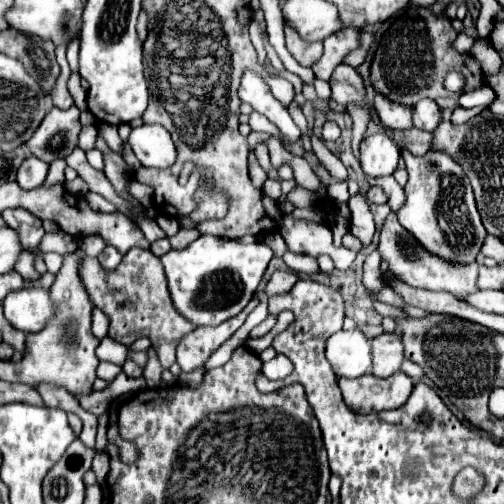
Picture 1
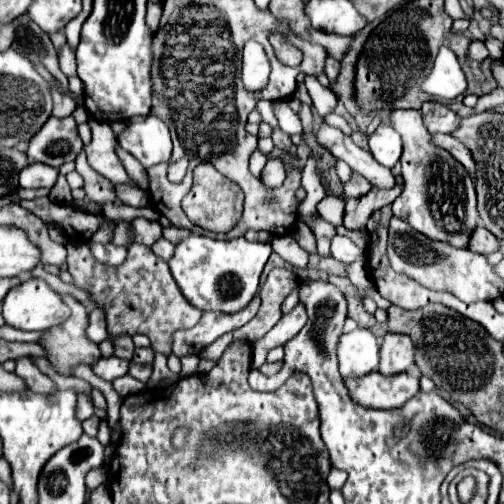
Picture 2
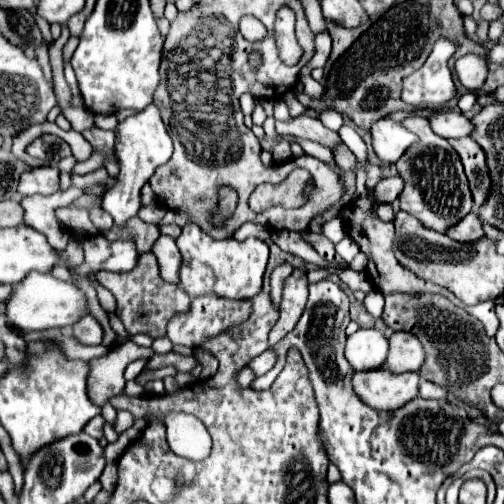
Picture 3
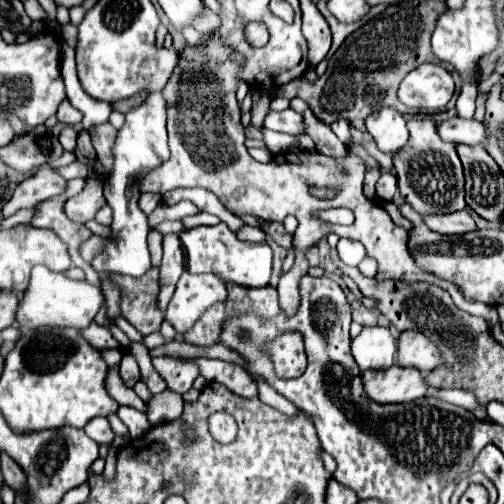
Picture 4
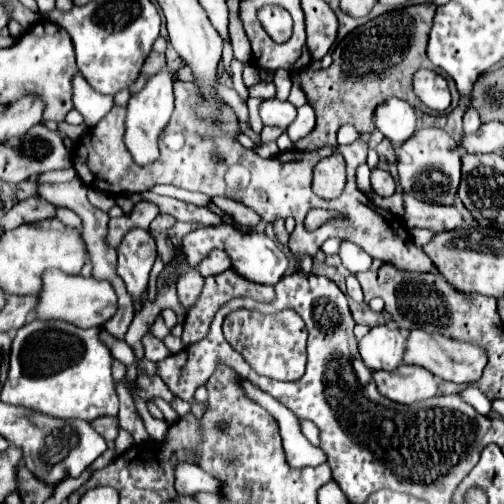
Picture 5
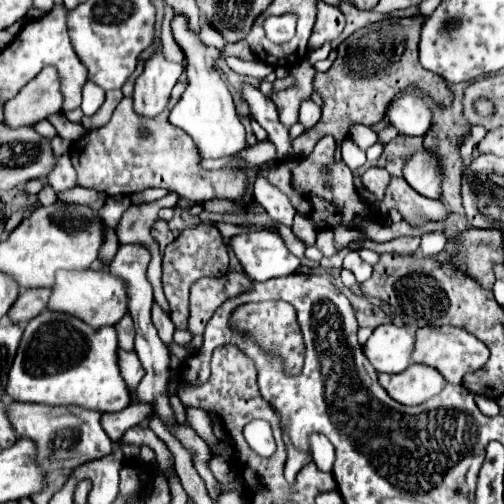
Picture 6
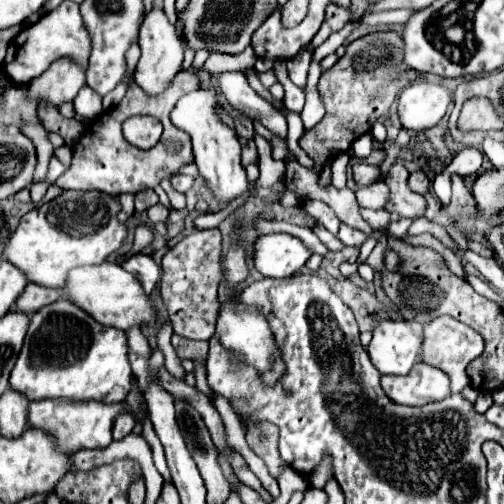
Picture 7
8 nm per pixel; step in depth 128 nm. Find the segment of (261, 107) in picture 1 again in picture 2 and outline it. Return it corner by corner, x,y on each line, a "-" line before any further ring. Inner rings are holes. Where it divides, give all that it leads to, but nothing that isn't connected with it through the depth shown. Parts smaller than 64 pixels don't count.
248,42
242,52
242,84
248,92
264,90
270,74
270,64
264,48
258,42
-
272,102
274,106
274,116
278,120
278,126
288,132
288,134
302,134
302,124
300,124
300,118
290,110
290,106
286,102

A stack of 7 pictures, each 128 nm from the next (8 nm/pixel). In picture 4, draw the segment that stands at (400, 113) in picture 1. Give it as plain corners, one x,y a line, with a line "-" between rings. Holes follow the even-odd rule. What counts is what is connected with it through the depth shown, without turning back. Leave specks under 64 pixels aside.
408,120
408,130
408,144
394,154
394,168
398,172
398,188
402,200
424,216
464,210
464,174
454,144
440,140
432,120

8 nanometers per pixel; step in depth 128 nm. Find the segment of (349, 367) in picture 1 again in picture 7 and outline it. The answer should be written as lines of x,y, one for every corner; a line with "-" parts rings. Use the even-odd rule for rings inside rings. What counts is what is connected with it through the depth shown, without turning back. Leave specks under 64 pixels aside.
387,320
374,328
374,338
366,350
380,374
408,374
420,360
422,342
422,324

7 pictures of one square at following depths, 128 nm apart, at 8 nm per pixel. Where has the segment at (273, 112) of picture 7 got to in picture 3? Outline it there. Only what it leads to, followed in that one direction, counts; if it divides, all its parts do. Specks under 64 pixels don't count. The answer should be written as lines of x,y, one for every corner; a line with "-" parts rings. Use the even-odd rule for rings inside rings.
302,114
298,118
290,118
288,122
276,122
276,130
280,136
294,134
294,136
318,142
326,148
336,148
342,144
342,138
338,132
328,130
320,120
310,118
308,114

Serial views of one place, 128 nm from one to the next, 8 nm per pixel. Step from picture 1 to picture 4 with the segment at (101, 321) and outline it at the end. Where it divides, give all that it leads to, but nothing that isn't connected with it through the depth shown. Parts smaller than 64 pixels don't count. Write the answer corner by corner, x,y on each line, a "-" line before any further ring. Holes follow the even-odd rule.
92,322
80,334
84,334
88,344
92,344
92,348
96,348
96,350
102,350
102,348
120,348
120,344
112,338
110,330
106,326
98,326
96,322

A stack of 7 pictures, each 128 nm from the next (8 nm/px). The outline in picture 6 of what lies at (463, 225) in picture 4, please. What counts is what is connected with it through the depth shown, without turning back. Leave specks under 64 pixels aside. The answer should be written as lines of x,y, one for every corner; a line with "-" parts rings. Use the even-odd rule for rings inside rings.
392,176
378,214
388,214
390,208
396,208
412,228
426,222
444,222
448,218
448,210
442,200
430,200
416,194
402,176

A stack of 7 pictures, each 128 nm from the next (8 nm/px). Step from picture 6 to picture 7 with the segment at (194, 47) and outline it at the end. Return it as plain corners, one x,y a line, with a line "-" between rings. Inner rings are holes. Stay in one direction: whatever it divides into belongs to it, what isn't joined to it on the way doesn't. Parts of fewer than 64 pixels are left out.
200,86
198,90
184,94
176,102
170,114
170,120
176,128
190,134
192,146
194,146
194,162
200,170
200,176
208,182
208,188
214,192
214,196
220,202
232,202
234,198
238,198
248,190
248,178
246,178
246,170
240,164
238,134
234,128
226,126
220,120
220,110
222,110
222,104
220,104
218,92
214,88

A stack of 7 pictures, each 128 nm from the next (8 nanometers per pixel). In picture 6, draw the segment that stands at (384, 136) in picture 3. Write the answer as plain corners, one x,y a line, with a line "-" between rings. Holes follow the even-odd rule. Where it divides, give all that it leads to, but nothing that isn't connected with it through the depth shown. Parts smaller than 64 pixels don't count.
404,92
388,104
386,120
402,136
424,136
430,128
432,112
416,92

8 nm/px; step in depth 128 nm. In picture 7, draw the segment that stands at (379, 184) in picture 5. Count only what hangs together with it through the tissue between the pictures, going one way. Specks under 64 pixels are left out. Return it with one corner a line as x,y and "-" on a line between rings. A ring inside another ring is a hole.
360,162
360,164
354,164
352,168
352,176
354,180
364,186
364,184
374,184
380,180
380,166
370,166
366,162

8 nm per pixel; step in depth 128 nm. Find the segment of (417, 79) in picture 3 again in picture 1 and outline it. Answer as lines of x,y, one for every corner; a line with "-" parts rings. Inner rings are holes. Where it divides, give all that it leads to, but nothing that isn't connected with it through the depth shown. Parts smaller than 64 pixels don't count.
448,72
444,84
446,84
446,88
448,88
450,92
460,92
462,86
464,86
464,76
462,76
460,72

